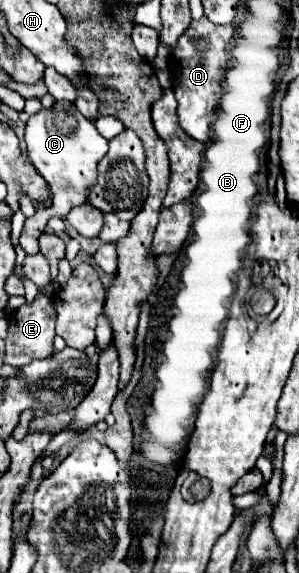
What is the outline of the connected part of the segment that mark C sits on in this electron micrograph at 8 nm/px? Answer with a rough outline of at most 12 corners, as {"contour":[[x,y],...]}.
{"contour":[[68,101],[28,119],[52,205],[27,218],[26,255],[48,219],[88,201],[108,139]]}

